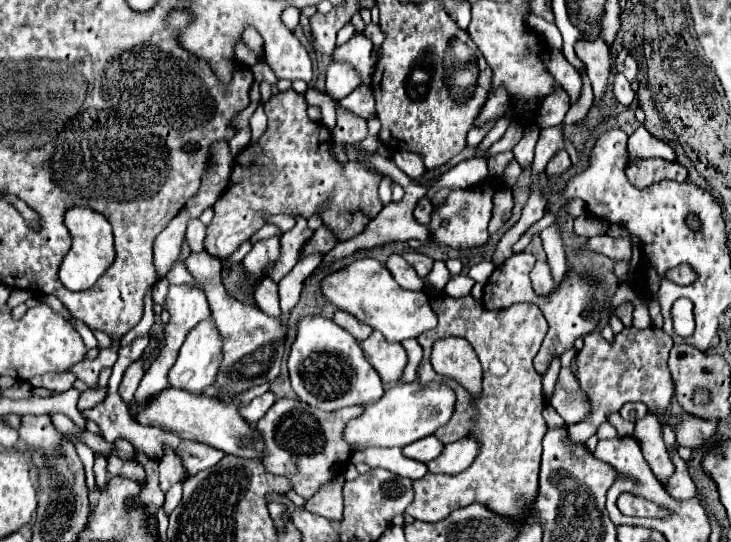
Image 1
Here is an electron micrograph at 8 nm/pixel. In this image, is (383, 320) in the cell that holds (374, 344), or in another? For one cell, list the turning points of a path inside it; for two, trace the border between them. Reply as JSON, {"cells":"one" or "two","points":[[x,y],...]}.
{"cells":"two","points":[[373,330],[381,332],[388,342],[402,343]]}

